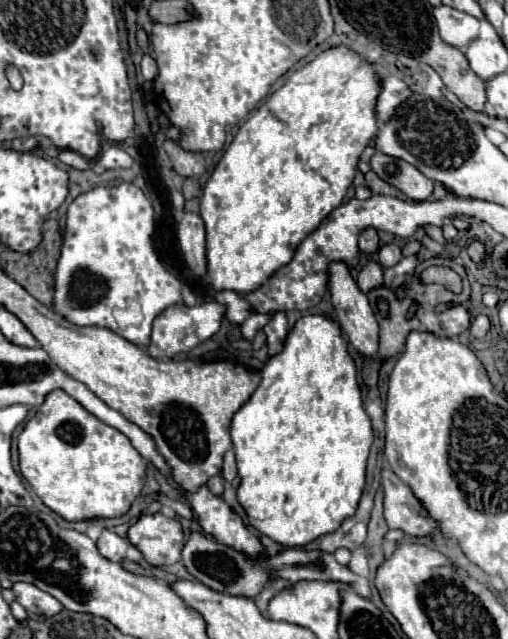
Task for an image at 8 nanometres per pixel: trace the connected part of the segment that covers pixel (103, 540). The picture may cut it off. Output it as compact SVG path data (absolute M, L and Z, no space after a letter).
M103 530L99 540L97 540L97 548L99 552L111 560L111 562L121 562L125 560L125 552L127 552L127 540L123 540L121 536L117 536L113 530Z

